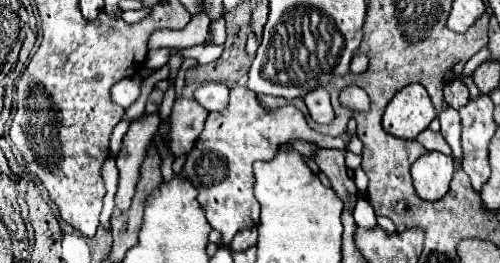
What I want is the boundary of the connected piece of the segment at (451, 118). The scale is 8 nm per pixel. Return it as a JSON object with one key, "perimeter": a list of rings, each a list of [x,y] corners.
{"perimeter":[[[446,108],[440,116],[438,116],[440,124],[442,124],[442,134],[446,138],[446,142],[452,146],[454,150],[454,158],[460,162],[462,160],[462,148],[460,148],[460,116],[454,108]]]}

